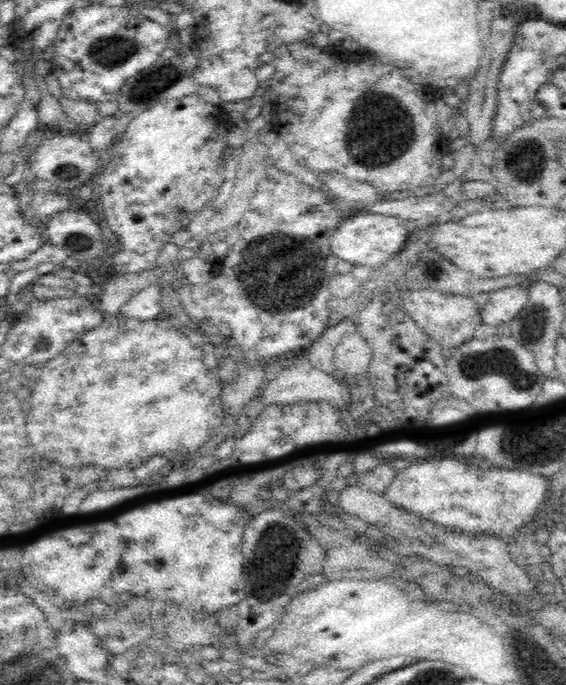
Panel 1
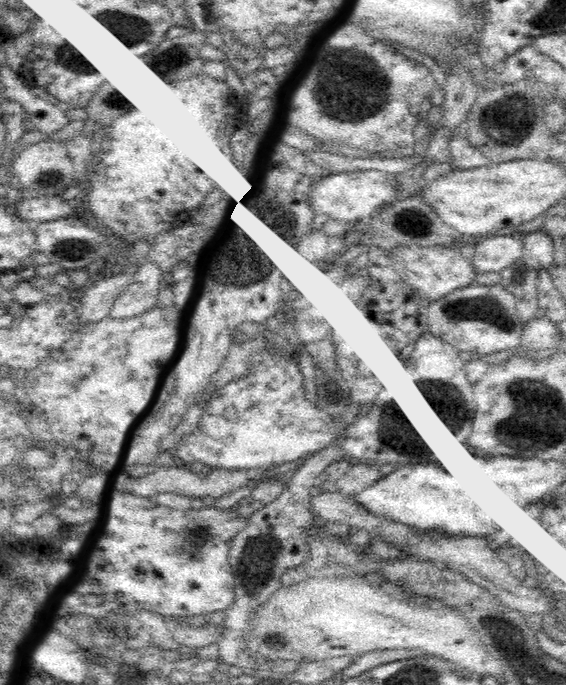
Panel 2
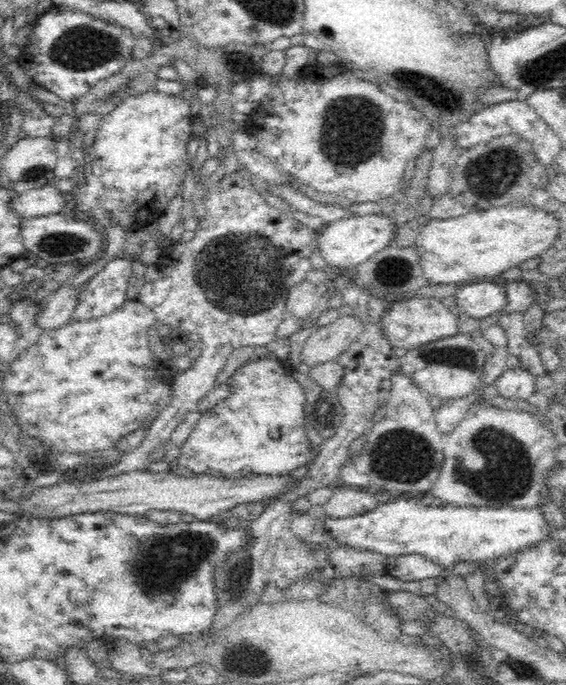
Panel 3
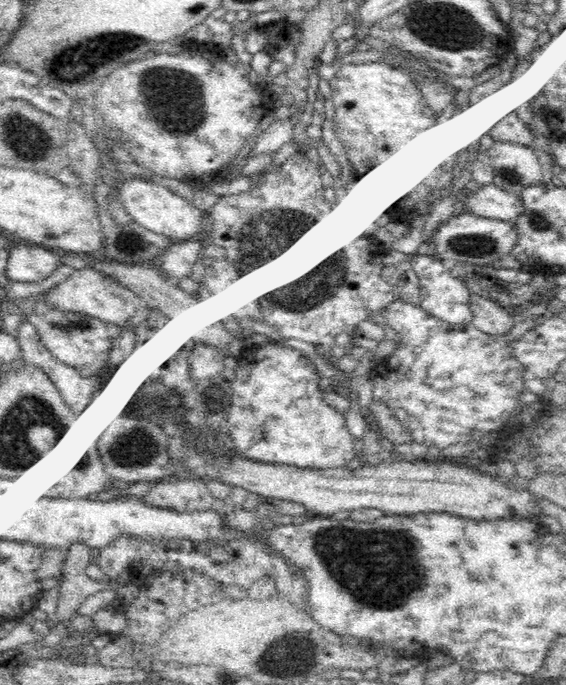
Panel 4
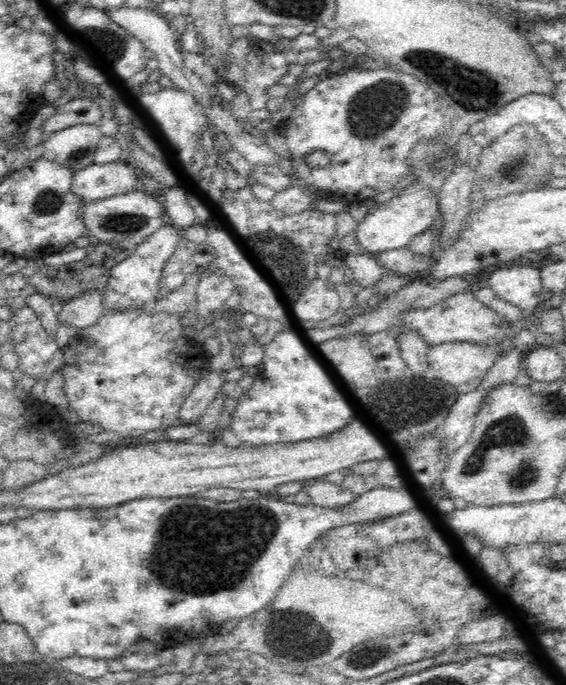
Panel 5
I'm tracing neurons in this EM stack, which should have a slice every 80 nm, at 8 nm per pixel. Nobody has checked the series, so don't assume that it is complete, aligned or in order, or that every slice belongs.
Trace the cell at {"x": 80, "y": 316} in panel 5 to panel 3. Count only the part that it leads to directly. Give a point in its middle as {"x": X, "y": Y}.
{"x": 59, "y": 308}

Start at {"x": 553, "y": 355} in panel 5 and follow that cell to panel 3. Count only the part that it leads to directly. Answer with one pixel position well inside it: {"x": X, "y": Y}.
{"x": 516, "y": 384}

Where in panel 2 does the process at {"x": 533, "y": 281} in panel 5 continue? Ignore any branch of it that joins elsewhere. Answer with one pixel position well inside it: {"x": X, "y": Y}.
{"x": 492, "y": 255}

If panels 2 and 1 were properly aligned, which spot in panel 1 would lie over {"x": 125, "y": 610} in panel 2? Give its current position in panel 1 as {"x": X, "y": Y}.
{"x": 145, "y": 608}

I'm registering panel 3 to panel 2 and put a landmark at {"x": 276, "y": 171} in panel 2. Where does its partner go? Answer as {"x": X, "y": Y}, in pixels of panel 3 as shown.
{"x": 278, "y": 218}

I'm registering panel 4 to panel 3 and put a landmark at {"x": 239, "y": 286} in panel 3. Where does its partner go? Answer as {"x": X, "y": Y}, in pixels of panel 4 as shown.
{"x": 302, "y": 284}

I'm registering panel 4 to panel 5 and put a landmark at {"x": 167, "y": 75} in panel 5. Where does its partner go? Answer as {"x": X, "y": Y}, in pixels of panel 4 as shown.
{"x": 365, "y": 44}

